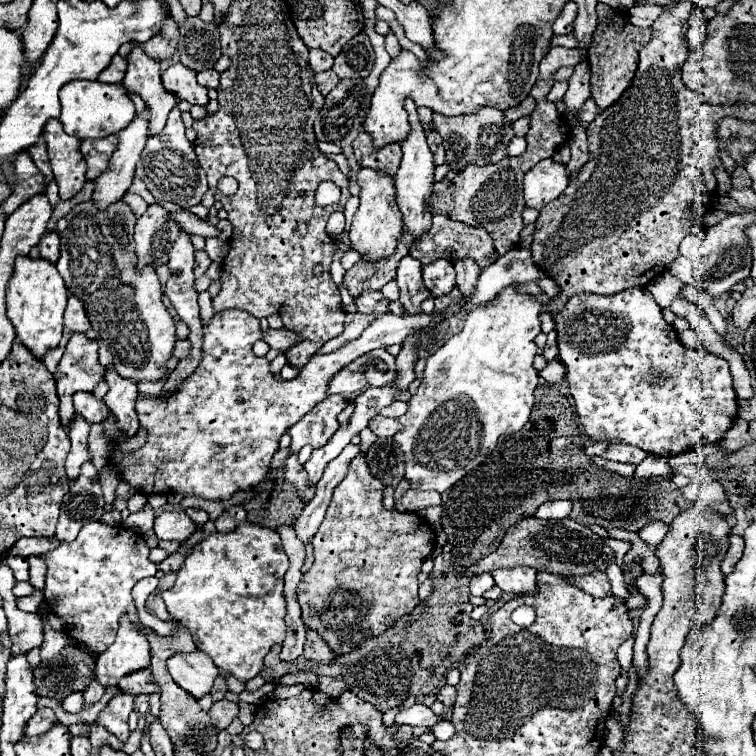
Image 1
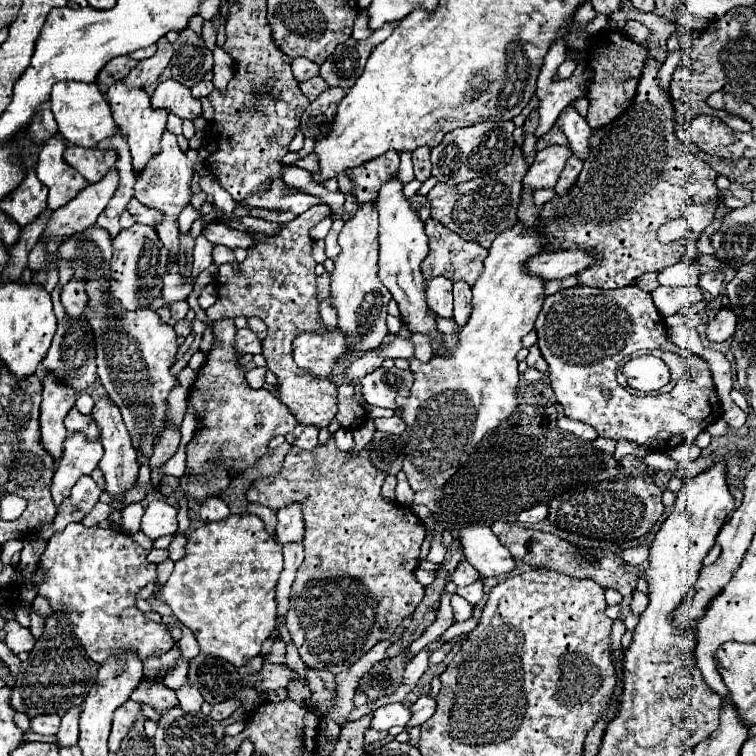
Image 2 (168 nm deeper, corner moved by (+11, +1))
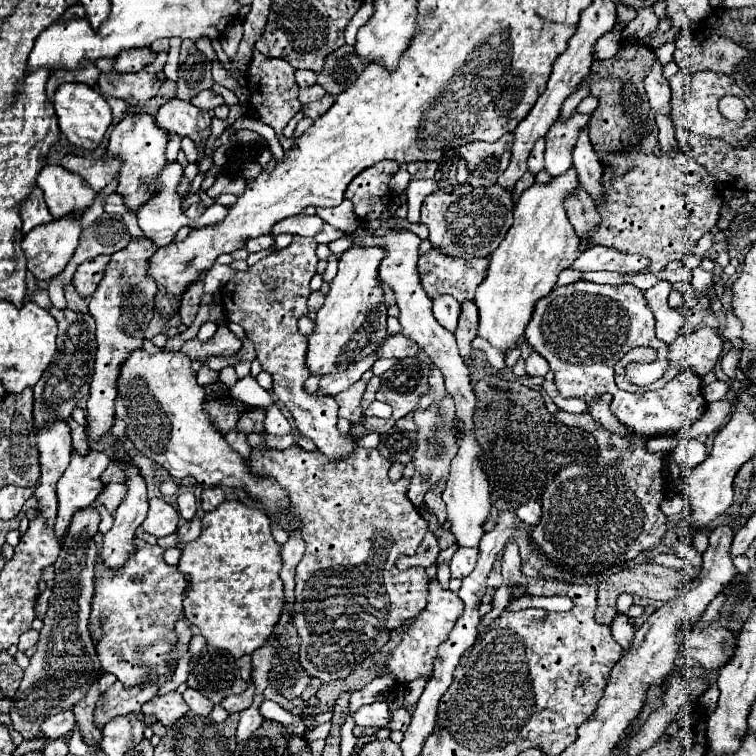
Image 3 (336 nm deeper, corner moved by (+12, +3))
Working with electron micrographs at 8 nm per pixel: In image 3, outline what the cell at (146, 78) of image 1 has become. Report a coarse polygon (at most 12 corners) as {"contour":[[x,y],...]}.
{"contour":[[148,113],[114,125],[108,155],[124,159],[128,209],[156,189],[168,133]]}

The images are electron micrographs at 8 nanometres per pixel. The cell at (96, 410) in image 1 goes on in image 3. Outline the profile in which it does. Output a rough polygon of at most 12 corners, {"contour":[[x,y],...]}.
{"contour":[[72,417],[66,423],[72,429],[72,447],[76,453],[86,455],[88,435],[86,427]]}

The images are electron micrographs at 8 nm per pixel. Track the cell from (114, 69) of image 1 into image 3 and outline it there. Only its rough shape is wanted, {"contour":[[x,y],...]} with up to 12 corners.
{"contour":[[150,49],[120,53],[114,61],[118,73],[140,71],[152,63]]}

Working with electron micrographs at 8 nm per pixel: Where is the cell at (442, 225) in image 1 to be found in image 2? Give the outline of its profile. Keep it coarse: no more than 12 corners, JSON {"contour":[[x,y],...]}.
{"contour":[[427,219],[423,277],[471,287],[487,249]]}

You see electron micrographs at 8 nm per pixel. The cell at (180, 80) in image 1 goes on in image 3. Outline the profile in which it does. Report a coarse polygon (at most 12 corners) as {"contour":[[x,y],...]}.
{"contour":[[168,99],[156,123],[204,143],[210,115],[190,101]]}

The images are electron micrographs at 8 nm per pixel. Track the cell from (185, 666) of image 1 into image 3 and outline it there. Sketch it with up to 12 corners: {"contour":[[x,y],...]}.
{"contour":[[190,687],[182,693],[190,711],[208,717],[214,707]]}

